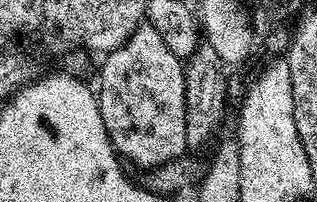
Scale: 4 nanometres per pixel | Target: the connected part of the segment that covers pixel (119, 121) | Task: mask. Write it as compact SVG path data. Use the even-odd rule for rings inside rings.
M142 25L123 47L107 52L103 59L98 98L112 146L140 169L181 158L189 150L184 63L166 49L166 41L158 37L158 29Z

